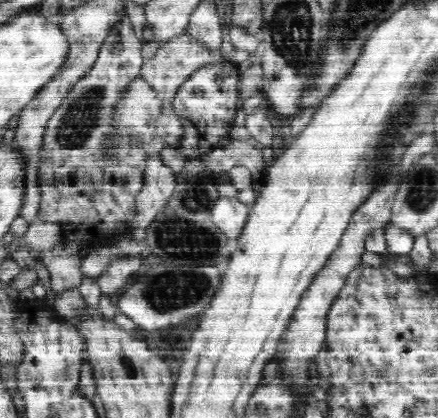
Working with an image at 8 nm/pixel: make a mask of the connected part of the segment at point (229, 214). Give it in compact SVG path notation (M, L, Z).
M237 197L217 198L211 208L211 217L214 224L225 234L227 239L240 238L249 216L250 206Z

